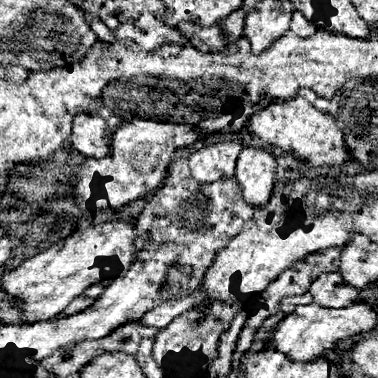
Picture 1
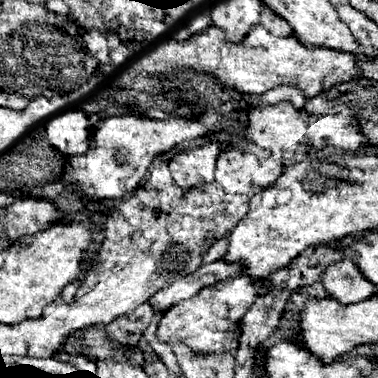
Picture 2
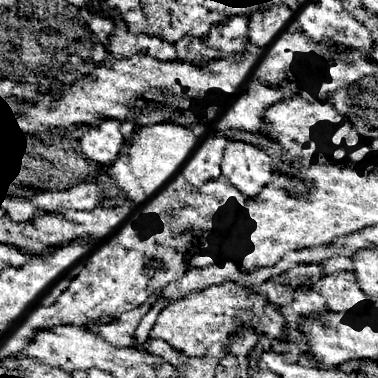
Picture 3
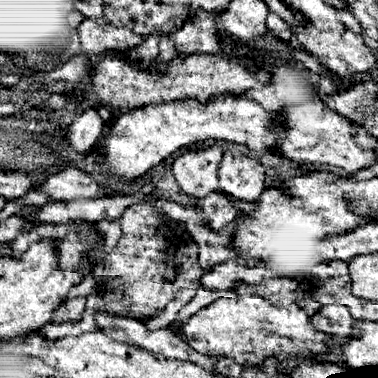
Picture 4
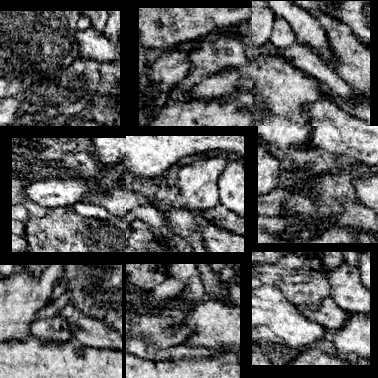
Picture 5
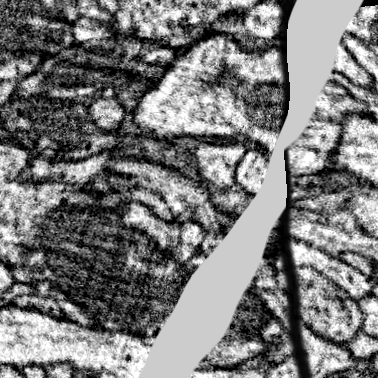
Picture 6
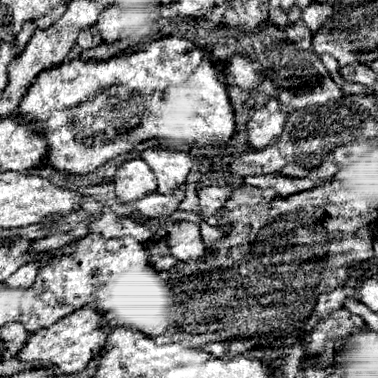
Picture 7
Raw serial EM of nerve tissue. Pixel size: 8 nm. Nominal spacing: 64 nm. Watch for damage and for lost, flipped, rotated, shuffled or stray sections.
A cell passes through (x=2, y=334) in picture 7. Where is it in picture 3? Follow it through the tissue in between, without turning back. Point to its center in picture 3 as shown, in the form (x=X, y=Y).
(x=306, y=301)

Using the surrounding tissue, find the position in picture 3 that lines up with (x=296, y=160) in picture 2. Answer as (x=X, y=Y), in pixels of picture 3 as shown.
(x=285, y=170)

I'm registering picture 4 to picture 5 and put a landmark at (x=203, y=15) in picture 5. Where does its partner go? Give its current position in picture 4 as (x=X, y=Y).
(x=177, y=5)

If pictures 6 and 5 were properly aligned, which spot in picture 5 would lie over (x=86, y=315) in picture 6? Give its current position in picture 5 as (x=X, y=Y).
(x=89, y=336)

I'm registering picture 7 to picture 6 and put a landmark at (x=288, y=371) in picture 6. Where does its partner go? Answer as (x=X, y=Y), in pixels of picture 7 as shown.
(x=136, y=350)

